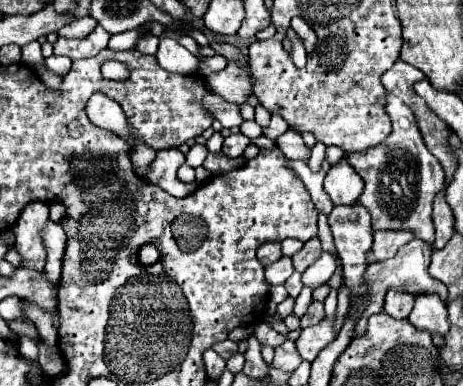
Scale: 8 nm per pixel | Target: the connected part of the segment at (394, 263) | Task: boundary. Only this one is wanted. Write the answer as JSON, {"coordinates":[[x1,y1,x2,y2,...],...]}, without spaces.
{"coordinates":[[413,239,411,243,403,245,397,255,393,259,387,259,387,261,379,261,379,263,373,263,367,267,365,271,365,283,369,285,369,293,367,293,367,307,361,311,359,319,355,321,355,327,353,327,353,339,355,337,361,337,361,333,365,333,367,329,367,319,373,315,373,313,381,313,383,309,383,299,385,299,385,293,387,289,403,289,403,291,409,291,411,295,417,295,417,293,437,293,443,301,447,301,447,287,441,285,441,281,433,279,429,273,427,273,427,267,429,267,429,257,431,257,431,249,425,241,419,241,419,239]]}

